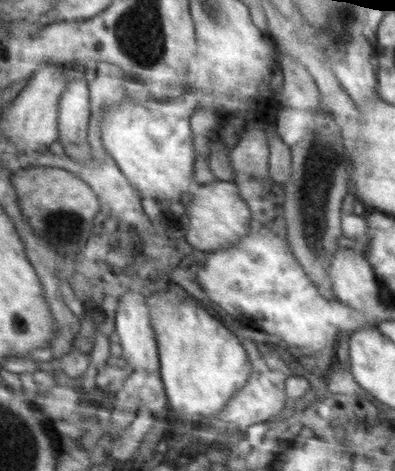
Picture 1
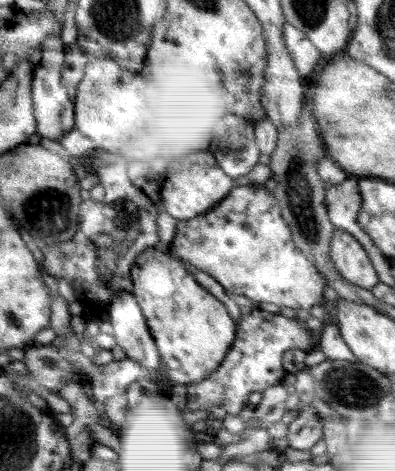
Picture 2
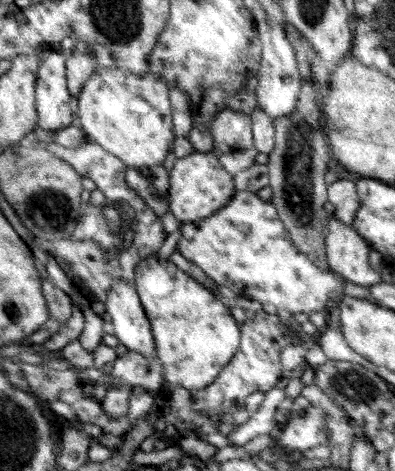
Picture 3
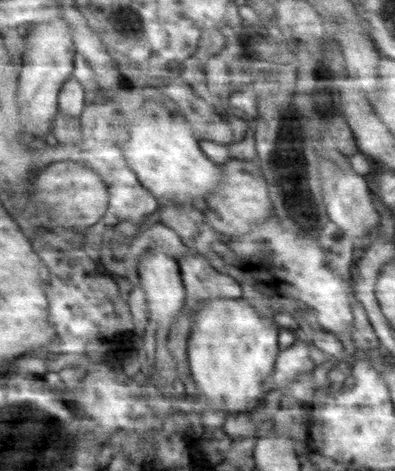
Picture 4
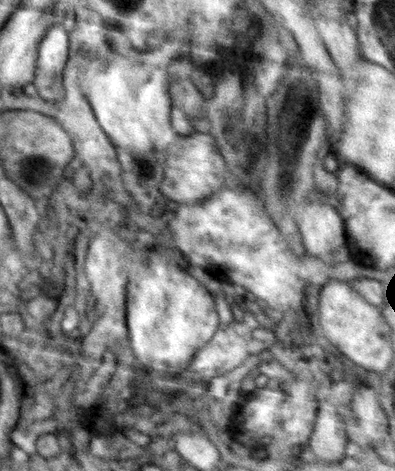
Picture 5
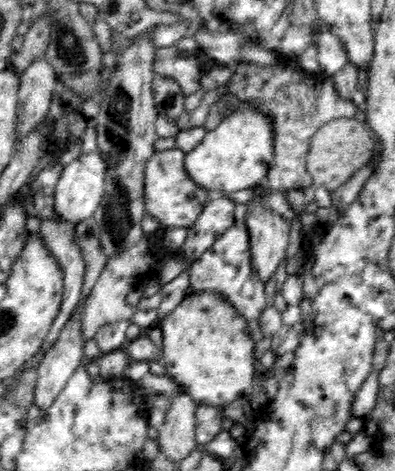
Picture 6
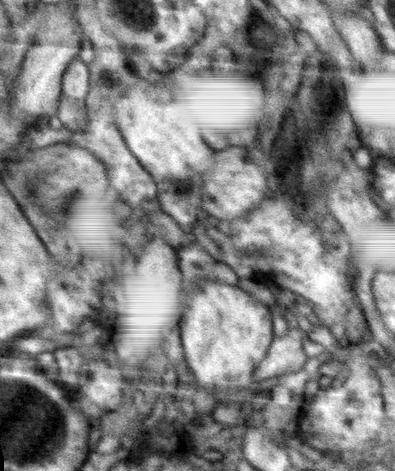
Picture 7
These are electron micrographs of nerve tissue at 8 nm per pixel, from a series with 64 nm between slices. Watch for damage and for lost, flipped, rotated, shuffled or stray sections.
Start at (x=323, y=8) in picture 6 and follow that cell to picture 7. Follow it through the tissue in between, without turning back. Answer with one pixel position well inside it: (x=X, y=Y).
(x=38, y=84)

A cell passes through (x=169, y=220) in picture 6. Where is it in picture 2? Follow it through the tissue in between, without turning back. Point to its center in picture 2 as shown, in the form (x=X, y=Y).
(x=194, y=184)

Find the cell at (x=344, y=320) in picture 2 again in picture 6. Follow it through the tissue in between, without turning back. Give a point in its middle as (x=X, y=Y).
(x=17, y=327)

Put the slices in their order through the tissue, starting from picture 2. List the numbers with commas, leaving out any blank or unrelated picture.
2, 3, 1, 5, 7, 4, 6

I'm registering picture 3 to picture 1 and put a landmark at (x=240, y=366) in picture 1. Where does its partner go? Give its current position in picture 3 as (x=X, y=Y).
(x=234, y=337)

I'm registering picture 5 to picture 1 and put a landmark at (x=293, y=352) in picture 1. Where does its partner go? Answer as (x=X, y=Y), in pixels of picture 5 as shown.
(x=261, y=304)

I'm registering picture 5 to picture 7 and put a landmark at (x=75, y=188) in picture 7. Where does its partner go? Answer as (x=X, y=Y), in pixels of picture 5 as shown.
(x=41, y=155)

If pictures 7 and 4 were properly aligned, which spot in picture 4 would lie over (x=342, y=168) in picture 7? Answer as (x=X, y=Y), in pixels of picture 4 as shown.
(x=341, y=175)

